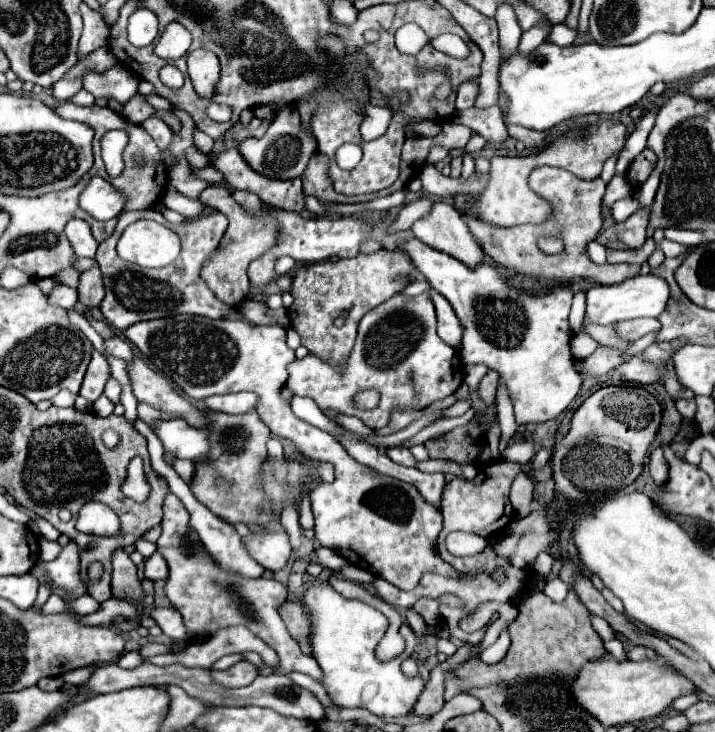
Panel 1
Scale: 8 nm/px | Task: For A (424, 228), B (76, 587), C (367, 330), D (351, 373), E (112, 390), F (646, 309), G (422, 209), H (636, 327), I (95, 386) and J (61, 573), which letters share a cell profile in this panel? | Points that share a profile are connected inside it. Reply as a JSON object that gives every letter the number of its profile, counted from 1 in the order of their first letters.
{"A":1,"B":2,"C":3,"D":3,"E":4,"F":5,"G":6,"H":7,"I":8,"J":2}

